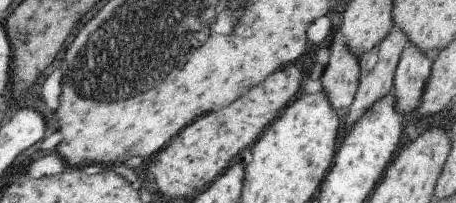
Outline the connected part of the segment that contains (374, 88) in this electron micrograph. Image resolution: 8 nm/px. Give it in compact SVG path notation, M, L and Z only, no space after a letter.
M392 27L387 35L373 48L369 49L368 52L359 55L358 66L360 67L358 86L353 96L351 105L348 107L347 116L341 122L341 135L342 132L346 132L350 125L362 116L362 113L371 105L375 104L380 97L388 94L392 89L392 81L394 76L394 71L403 51L403 48L409 44L406 35L399 29Z

